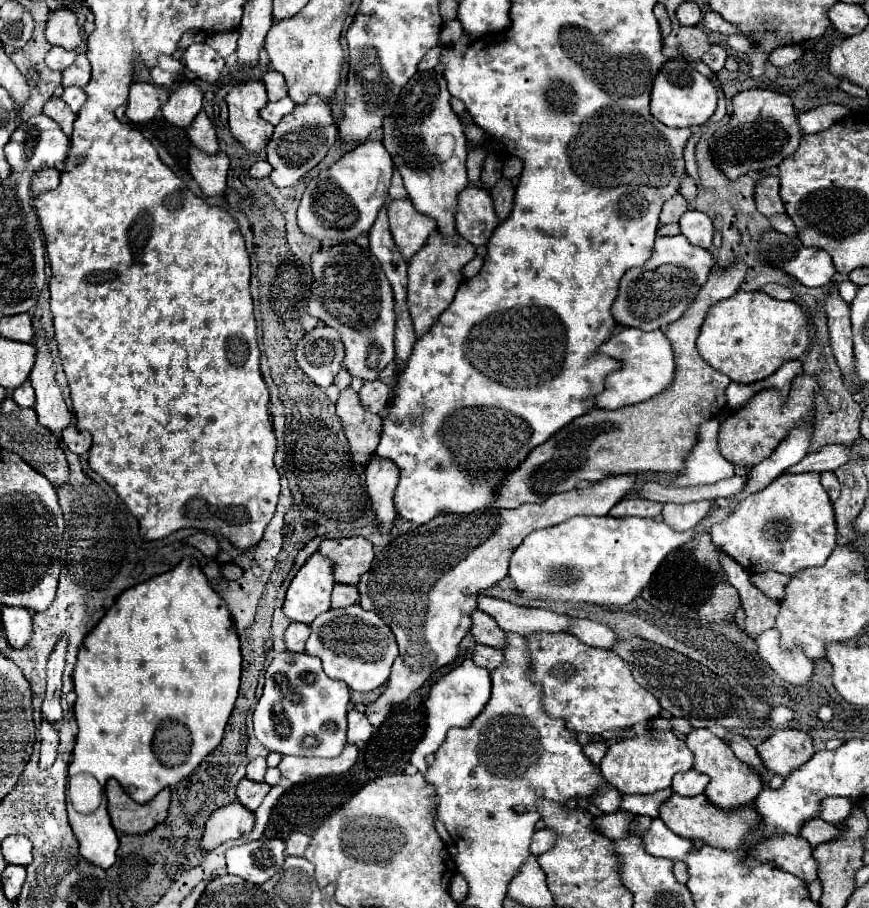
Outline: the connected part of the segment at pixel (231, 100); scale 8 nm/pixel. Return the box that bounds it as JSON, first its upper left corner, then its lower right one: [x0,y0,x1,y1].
[226,79,274,151]

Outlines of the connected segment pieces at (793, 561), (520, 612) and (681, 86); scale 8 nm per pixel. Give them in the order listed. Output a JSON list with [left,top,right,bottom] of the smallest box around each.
[[710,473,836,573],[478,595,572,637],[650,59,716,127]]

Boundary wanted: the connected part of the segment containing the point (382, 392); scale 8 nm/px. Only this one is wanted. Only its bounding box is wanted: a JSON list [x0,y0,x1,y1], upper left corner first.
[360,381,390,413]

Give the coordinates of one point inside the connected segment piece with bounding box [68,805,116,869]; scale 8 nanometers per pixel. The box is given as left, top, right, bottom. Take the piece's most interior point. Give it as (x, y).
(90, 830)

